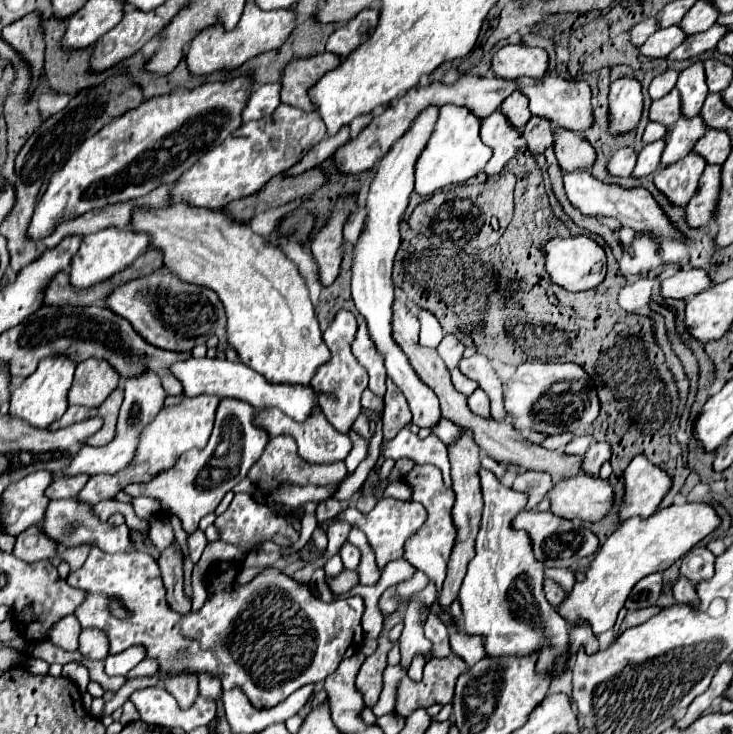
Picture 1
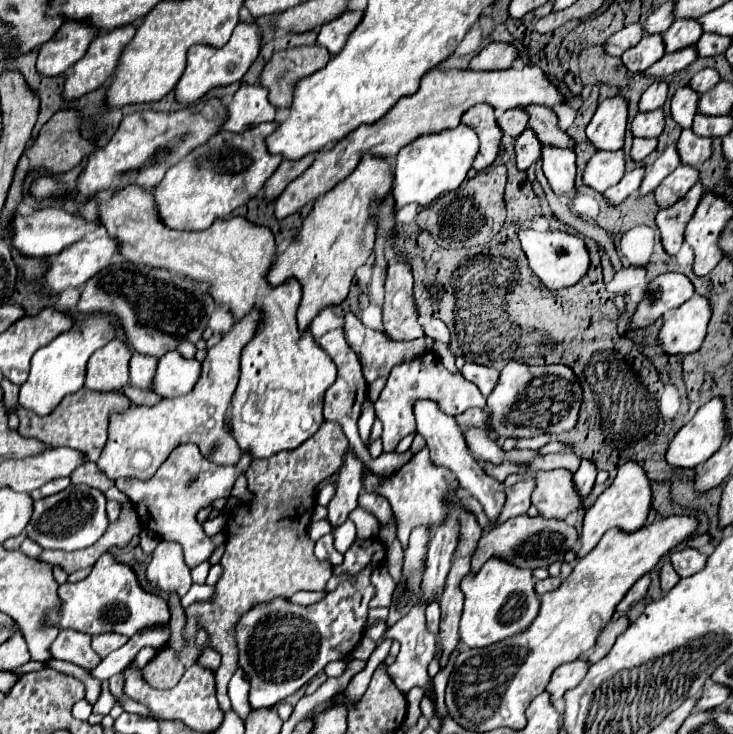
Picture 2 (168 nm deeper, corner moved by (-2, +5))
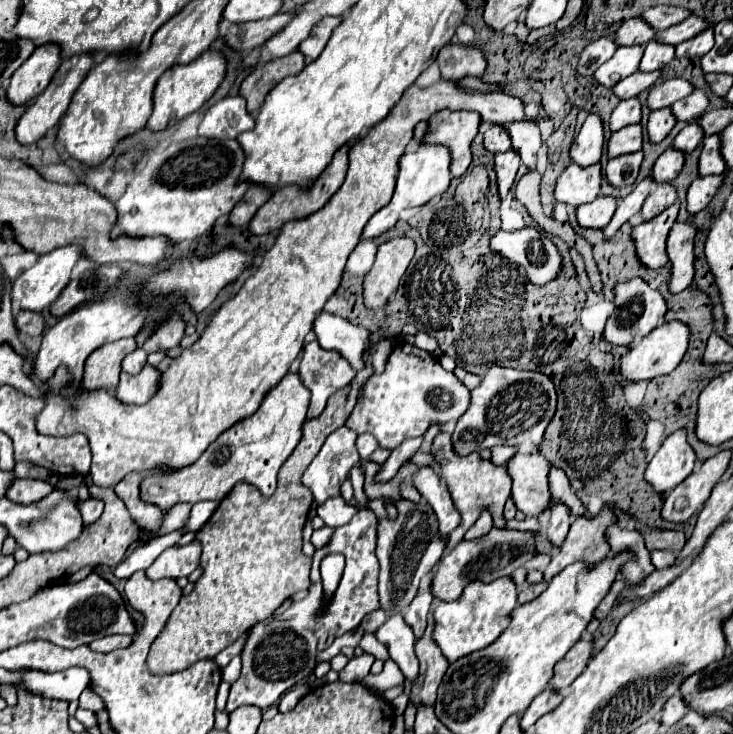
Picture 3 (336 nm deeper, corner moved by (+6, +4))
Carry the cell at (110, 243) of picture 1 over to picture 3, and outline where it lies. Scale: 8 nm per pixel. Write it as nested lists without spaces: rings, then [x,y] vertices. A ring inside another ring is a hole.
[[[66,245],[66,247],[58,247],[48,255],[42,255],[36,265],[32,265],[30,269],[26,269],[12,287],[12,301],[16,301],[16,305],[20,309],[28,309],[28,311],[42,311],[48,305],[52,305],[52,301],[56,301],[56,297],[62,293],[62,289],[68,285],[70,279],[70,271],[76,265],[76,261],[82,257],[80,247],[76,245]]]

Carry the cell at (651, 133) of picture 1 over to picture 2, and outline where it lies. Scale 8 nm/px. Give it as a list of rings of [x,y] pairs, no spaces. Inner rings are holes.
[[[636,138],[634,144],[632,144],[632,152],[630,156],[638,162],[642,162],[658,144],[658,138]]]

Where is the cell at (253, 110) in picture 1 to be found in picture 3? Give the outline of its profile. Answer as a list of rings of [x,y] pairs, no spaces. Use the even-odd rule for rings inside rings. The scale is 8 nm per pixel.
[[[236,95],[214,103],[206,111],[198,135],[206,139],[236,139],[240,133],[252,129],[252,125],[254,117],[246,111],[244,99]]]

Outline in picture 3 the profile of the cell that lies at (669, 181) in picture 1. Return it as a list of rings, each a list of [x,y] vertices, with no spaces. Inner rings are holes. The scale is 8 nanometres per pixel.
[[[656,185],[656,189],[644,201],[642,219],[644,221],[654,219],[664,209],[668,209],[674,201],[676,201],[676,189],[674,189],[674,185]]]

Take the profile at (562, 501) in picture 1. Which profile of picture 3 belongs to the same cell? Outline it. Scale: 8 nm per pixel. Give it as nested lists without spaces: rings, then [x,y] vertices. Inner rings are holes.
[[[516,453],[508,463],[506,471],[512,479],[512,501],[518,511],[526,517],[538,517],[548,505],[548,467],[540,453],[522,455]]]

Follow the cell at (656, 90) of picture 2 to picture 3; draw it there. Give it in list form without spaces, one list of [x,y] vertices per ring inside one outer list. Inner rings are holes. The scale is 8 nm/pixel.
[[[628,99],[628,101],[620,101],[618,107],[612,111],[610,115],[610,131],[620,131],[622,127],[626,125],[634,125],[634,123],[640,123],[640,103],[638,99]]]

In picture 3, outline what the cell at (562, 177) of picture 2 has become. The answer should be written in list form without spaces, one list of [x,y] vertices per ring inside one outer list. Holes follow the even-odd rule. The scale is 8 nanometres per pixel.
[[[510,121],[510,123],[502,123],[502,127],[508,131],[508,135],[512,139],[512,149],[520,155],[520,161],[528,169],[534,169],[536,151],[542,147],[538,125],[528,123],[528,121]]]

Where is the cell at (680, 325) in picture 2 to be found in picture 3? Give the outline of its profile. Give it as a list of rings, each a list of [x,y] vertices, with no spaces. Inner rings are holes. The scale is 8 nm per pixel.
[[[676,321],[662,323],[652,333],[648,333],[648,337],[640,339],[638,343],[634,343],[634,347],[630,347],[628,355],[620,363],[620,375],[632,383],[634,381],[652,381],[660,375],[668,375],[678,367],[686,349],[688,349],[688,327],[680,325]]]

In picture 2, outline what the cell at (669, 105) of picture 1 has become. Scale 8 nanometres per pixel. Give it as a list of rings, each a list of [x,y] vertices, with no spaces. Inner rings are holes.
[[[656,108],[650,112],[638,112],[632,122],[632,134],[642,138],[656,138],[664,130],[664,108]]]

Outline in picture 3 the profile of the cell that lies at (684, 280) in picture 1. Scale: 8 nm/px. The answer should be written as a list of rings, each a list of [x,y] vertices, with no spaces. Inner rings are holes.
[[[630,279],[626,283],[618,283],[614,287],[614,305],[618,309],[614,309],[614,313],[608,317],[602,337],[612,345],[622,345],[622,347],[632,345],[636,339],[656,329],[664,321],[664,313],[666,313],[666,301],[660,295],[660,291],[650,289],[648,283],[642,279]]]

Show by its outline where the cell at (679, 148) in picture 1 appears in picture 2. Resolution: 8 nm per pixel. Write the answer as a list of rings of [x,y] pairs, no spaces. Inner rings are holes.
[[[670,144],[664,152],[662,152],[662,156],[646,170],[646,176],[644,176],[644,180],[642,180],[642,186],[640,186],[640,194],[648,194],[648,192],[652,192],[674,168],[678,168],[682,164],[682,160],[680,160],[680,154],[678,154],[678,150],[676,150],[676,144]]]

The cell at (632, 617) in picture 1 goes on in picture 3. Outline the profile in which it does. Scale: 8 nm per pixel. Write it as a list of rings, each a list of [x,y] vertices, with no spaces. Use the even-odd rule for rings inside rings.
[[[580,639],[566,653],[566,657],[562,657],[558,661],[554,677],[550,681],[550,689],[554,689],[556,693],[564,693],[572,685],[572,681],[582,673],[582,669],[586,667],[586,663],[590,659],[590,651],[592,651],[592,641]]]

